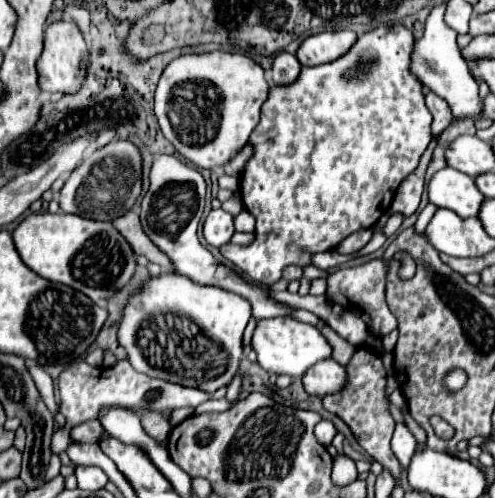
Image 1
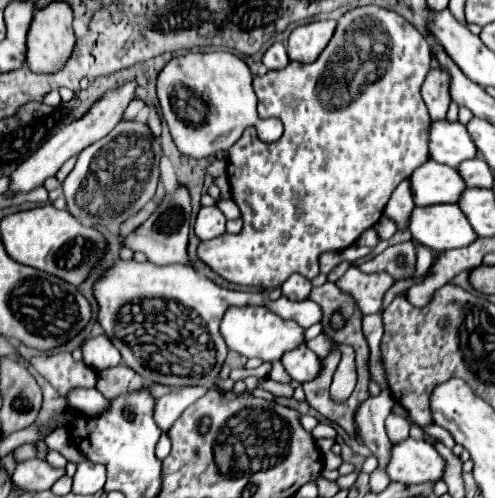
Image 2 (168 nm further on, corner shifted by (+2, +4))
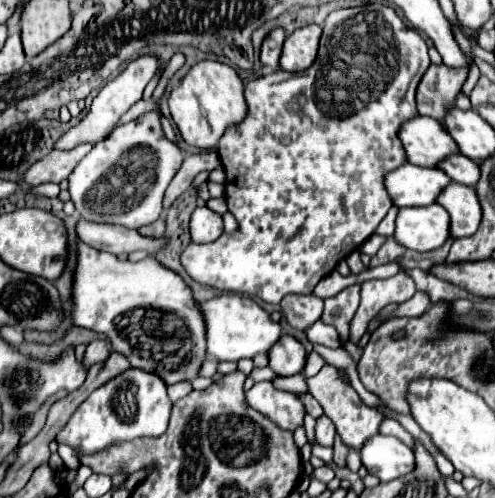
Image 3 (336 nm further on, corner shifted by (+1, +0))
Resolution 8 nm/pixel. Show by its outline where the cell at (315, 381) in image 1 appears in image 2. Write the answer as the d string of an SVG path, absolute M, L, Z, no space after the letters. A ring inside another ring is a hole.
M305 344L287 352L287 356L283 356L283 366L285 366L287 374L299 384L315 380L315 376L319 376L321 368L323 368L321 358L315 356L315 352L311 352Z

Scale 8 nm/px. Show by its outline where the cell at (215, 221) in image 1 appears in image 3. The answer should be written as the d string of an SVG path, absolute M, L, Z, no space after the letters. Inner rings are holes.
M196 208L190 218L190 236L192 242L202 244L202 242L212 242L224 232L222 228L222 216L212 212L210 208Z

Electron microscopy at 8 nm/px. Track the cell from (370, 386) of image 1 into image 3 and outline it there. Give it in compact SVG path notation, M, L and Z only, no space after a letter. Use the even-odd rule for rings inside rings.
M348 286L340 294L324 300L324 314L322 322L336 326L340 332L340 340L348 340L348 324L360 304L360 286Z

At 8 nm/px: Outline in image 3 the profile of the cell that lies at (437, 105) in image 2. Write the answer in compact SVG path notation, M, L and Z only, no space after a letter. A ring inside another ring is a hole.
M430 64L416 90L418 114L430 118L444 118L454 106L456 94L468 78L468 68L448 68L444 64Z

